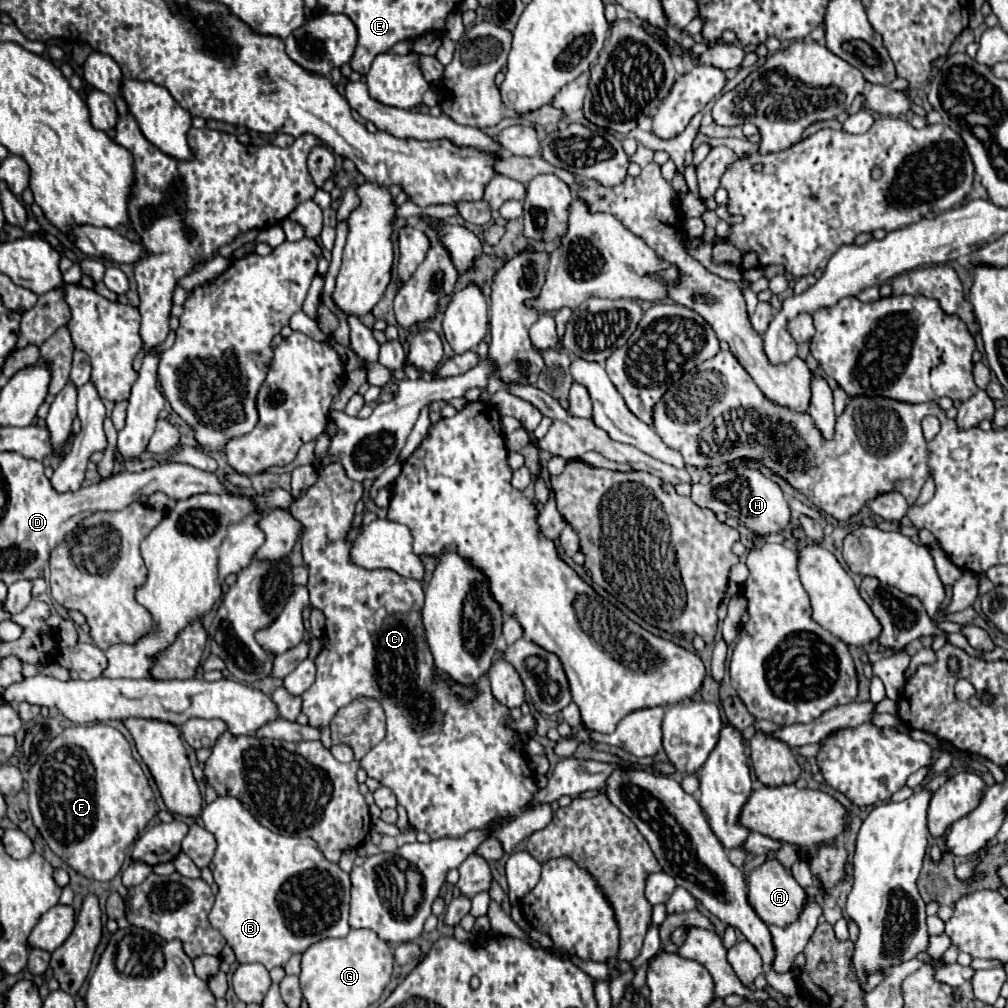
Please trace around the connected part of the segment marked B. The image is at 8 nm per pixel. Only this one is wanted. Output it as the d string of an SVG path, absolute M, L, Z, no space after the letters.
M221 796L213 804L207 804L201 818L205 828L217 838L213 876L219 892L209 914L209 922L223 934L239 962L259 962L271 970L275 966L285 966L293 954L303 954L311 944L323 938L339 938L349 932L349 874L337 864L325 860L311 838L281 836L267 830L233 796Z

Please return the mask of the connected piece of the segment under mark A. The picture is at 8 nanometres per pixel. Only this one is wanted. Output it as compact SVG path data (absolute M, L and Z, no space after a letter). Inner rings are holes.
M777 860L765 862L759 868L755 868L747 876L747 888L749 888L749 902L755 908L755 912L759 914L759 918L765 924L775 924L775 926L789 926L789 924L797 922L799 914L803 912L807 898L809 898L807 892L791 876L791 870L783 868Z

